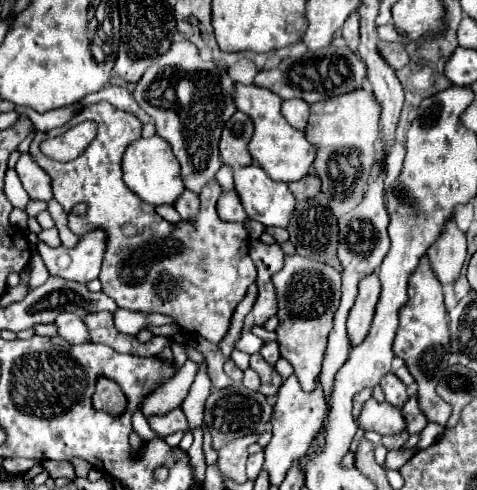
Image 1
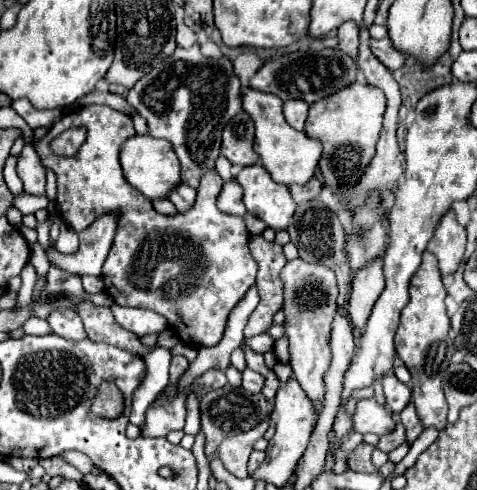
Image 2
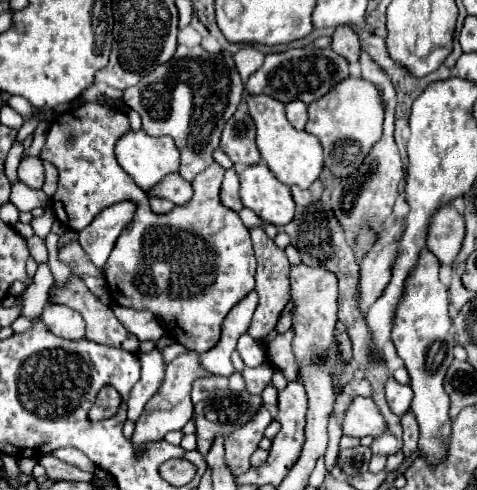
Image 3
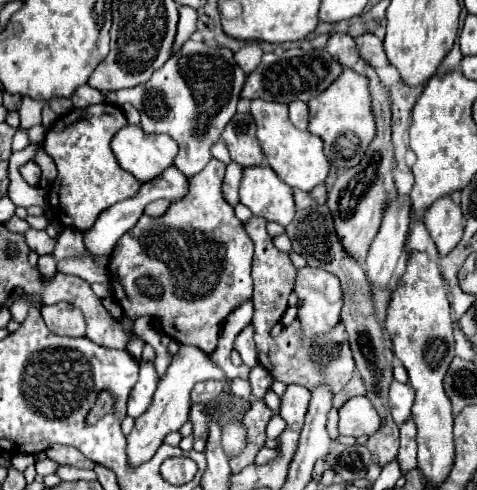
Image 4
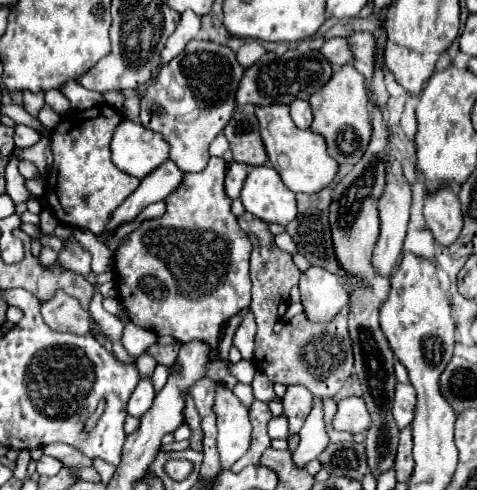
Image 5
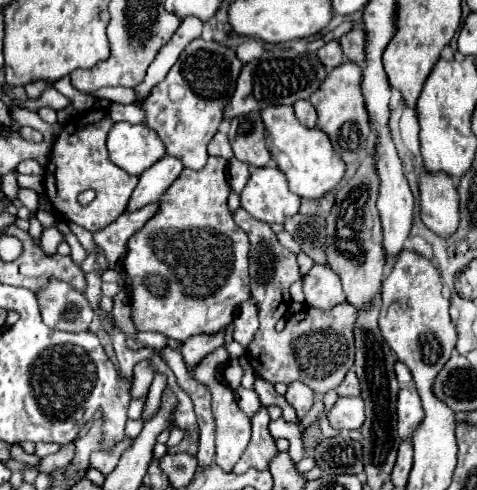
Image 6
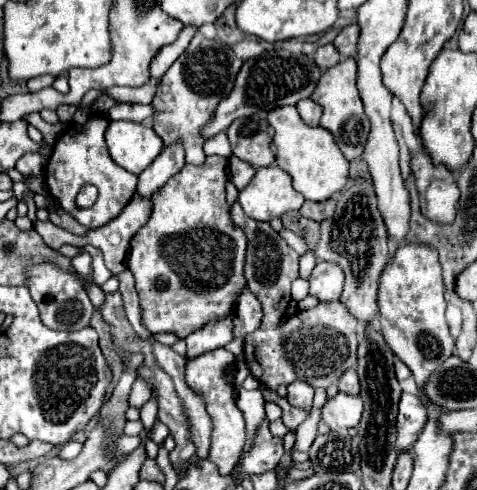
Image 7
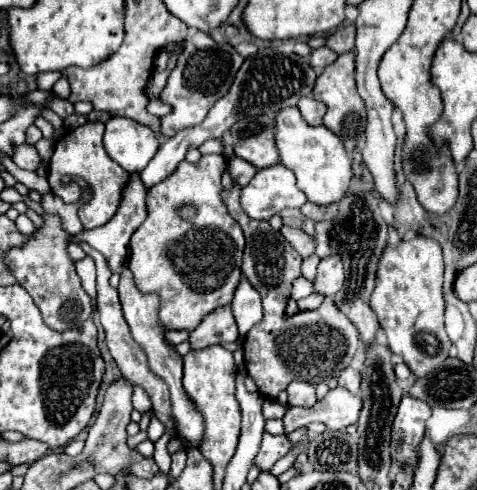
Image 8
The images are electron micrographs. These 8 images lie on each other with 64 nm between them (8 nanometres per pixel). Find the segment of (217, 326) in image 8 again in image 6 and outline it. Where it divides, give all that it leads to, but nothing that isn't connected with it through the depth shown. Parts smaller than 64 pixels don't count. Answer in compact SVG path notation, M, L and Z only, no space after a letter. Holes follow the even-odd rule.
M220 330L218 334L212 334L212 336L192 336L192 338L188 338L184 342L182 350L180 350L182 356L184 356L188 372L192 372L208 352L216 350L222 344L224 344L224 330Z

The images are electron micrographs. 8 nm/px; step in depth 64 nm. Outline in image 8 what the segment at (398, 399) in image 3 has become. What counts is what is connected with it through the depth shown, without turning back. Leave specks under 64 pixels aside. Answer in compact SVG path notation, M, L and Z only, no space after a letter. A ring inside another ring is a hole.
M408 394L402 396L398 414L394 418L392 426L392 460L396 460L398 466L404 464L416 464L416 452L418 444L426 430L426 420L430 418L430 406L422 400L416 400Z

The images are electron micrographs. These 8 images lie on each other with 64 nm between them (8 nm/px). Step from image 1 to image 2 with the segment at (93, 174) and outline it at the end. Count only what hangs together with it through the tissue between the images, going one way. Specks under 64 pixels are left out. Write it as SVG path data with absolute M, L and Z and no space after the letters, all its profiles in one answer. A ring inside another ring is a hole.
M92 104L80 110L68 112L60 122L56 122L48 130L44 138L34 142L34 150L40 156L42 166L56 174L56 184L58 184L56 202L62 210L62 216L68 220L74 232L82 232L84 228L88 228L94 220L98 220L98 214L116 214L116 220L118 220L116 236L114 236L108 260L102 266L104 290L114 298L114 302L118 306L154 310L168 318L170 328L178 334L178 338L188 342L198 342L200 346L216 346L224 336L230 310L244 298L246 290L256 280L258 266L250 256L248 244L250 234L242 218L228 216L216 208L216 196L220 194L224 184L222 178L216 174L216 170L202 176L202 184L198 186L196 206L192 210L176 216L158 214L152 208L152 204L140 192L136 192L136 188L132 188L122 176L120 148L134 134L136 134L134 122L128 114L112 110L110 106ZM64 126L88 126L88 138L80 148L80 152L72 158L58 158L48 148L48 142L58 134L62 134Z

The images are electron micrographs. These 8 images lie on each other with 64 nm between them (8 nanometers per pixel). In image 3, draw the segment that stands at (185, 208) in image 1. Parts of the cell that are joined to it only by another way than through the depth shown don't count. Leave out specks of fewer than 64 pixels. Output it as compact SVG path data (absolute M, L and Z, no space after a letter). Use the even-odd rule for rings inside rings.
M172 174L158 188L154 188L152 194L164 196L166 200L174 202L176 206L184 206L184 204L188 204L192 200L194 190L192 190L192 184L182 180L178 174Z

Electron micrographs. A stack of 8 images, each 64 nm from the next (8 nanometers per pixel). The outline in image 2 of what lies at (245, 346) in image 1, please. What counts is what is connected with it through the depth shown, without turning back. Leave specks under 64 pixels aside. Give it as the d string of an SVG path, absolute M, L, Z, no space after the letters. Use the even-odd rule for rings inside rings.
M258 334L258 336L246 338L244 344L246 344L246 348L250 348L254 352L266 352L266 350L270 350L274 346L274 340L268 334Z

